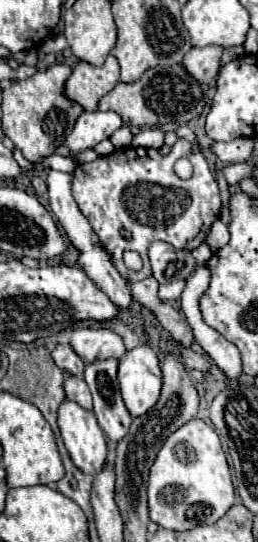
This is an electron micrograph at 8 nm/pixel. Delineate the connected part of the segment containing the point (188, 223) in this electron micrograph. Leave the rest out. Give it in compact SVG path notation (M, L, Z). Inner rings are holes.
M177 139L167 155L161 155L157 149L127 147L119 155L99 157L91 163L77 165L73 173L73 197L97 237L115 257L117 271L129 281L141 281L151 275L147 249L153 241L161 239L173 243L177 249L191 251L205 241L221 211L221 197L209 161L199 143L185 139ZM179 157L187 157L195 169L193 177L187 181L173 175L173 165ZM121 227L131 231L131 241L121 237ZM125 251L137 251L141 255L143 267L139 271L129 271L121 265Z

